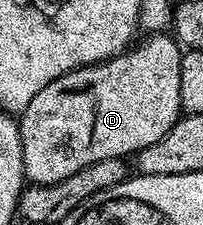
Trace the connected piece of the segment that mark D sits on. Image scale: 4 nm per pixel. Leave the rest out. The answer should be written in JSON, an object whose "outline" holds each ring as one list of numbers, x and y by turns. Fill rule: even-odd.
{"outline":[[149,35,146,38,142,45,134,44,124,53,120,53,118,57,112,57,110,61,100,61,98,65,84,65,82,69,76,69,51,83,47,83,47,87,43,87,43,91,39,91,39,95,35,95,35,99,31,99,31,103,27,103,27,107,19,115,19,128,21,142,23,143,25,176,32,184,54,185,63,179,67,179,67,175,75,175,75,171,83,171,83,167,91,167,91,163,99,163,99,159,128,158,130,155,136,155,141,150,151,147,151,143,159,143,159,139,163,139,163,135,167,135,167,131,171,131,171,127,177,122,177,118,182,116,181,100,179,99,179,63,181,62,183,49,169,35]]}

